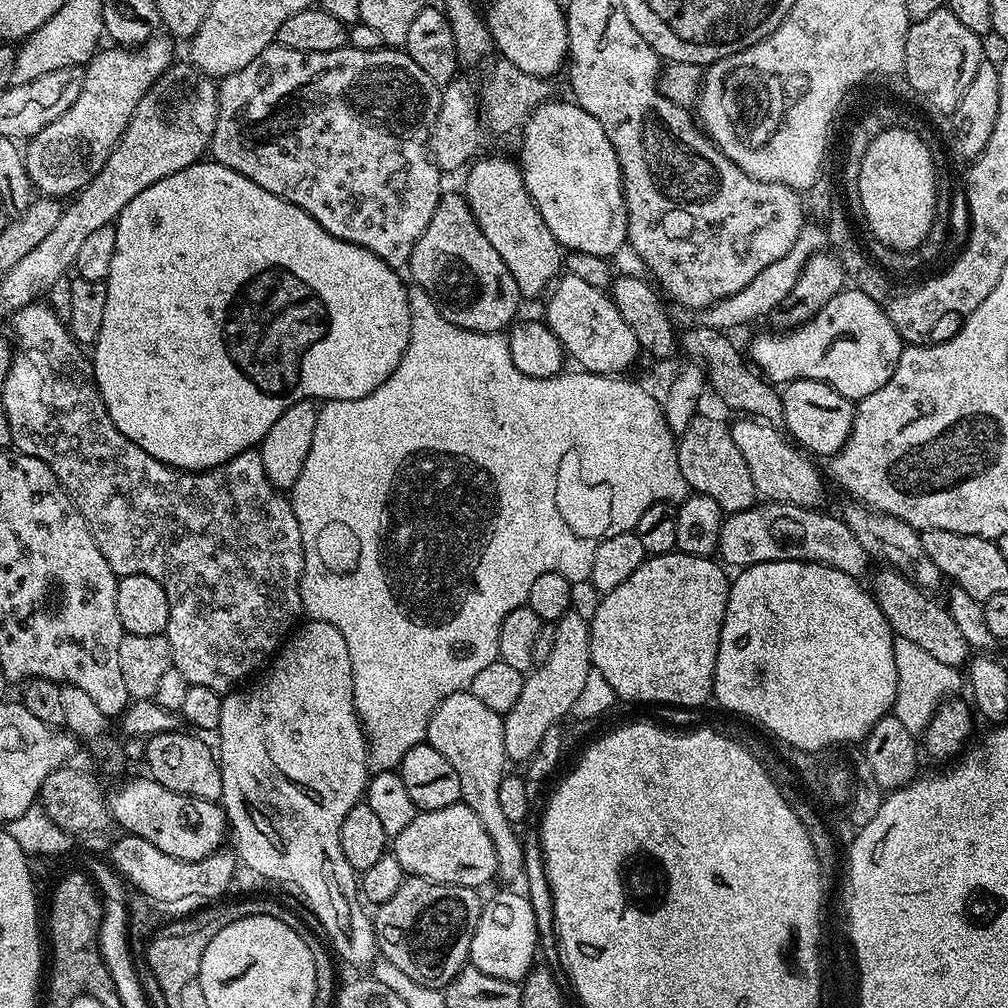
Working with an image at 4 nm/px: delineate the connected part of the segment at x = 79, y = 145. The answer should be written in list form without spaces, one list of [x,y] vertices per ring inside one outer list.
[[[153,35],[138,48],[108,46],[97,51],[84,68],[82,90],[78,90],[74,106],[27,141],[22,155],[32,187],[41,197],[71,197],[102,170],[146,90],[150,90],[155,80],[174,63],[173,41],[167,35],[160,35]]]

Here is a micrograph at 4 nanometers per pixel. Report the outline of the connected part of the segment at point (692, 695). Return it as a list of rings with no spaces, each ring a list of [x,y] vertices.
[[[678,551],[667,552],[661,556],[648,556],[638,566],[638,570],[634,570],[634,574],[630,574],[630,578],[626,578],[626,582],[621,582],[618,586],[614,586],[614,590],[605,592],[599,597],[600,601],[597,602],[592,616],[590,615],[588,626],[592,667],[602,674],[602,678],[606,678],[606,682],[610,682],[610,686],[614,686],[617,697],[621,701],[637,700],[640,704],[660,704],[659,706],[675,706],[696,710],[700,708],[699,704],[704,704],[710,700],[716,659],[718,658],[718,642],[722,634],[722,622],[726,614],[726,602],[728,601],[730,587],[730,576],[727,576],[723,570],[725,571],[715,559],[707,556],[691,556]]]

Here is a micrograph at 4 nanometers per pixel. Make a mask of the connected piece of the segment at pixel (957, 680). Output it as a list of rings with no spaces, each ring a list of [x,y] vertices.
[[[896,636],[894,639],[894,666],[898,674],[898,682],[896,683],[896,701],[892,703],[891,715],[896,716],[898,722],[902,722],[902,726],[906,726],[906,730],[910,730],[912,736],[923,737],[925,730],[930,726],[930,718],[934,718],[940,705],[959,693],[956,691],[959,690],[960,684],[962,688],[961,669],[938,662],[938,658],[926,654],[926,650],[922,650],[922,646],[914,646],[914,642],[901,636]]]

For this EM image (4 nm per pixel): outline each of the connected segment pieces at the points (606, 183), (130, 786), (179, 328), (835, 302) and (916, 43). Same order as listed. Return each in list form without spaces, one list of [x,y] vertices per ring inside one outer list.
[[[549,99],[528,116],[518,155],[520,173],[561,249],[610,258],[628,238],[620,163],[606,130],[598,126],[598,118],[586,114],[579,104],[565,100]]]
[[[128,780],[116,793],[107,797],[108,810],[113,821],[124,827],[130,836],[146,838],[152,848],[170,854],[179,860],[201,860],[219,851],[226,842],[230,829],[226,823],[224,809],[211,800],[199,800],[183,796],[174,790],[166,790],[157,780]]]
[[[215,162],[191,164],[186,166],[186,170],[178,170],[166,178],[154,182],[154,186],[146,186],[146,190],[142,190],[142,194],[135,196],[120,211],[120,215],[114,221],[114,227],[116,237],[114,238],[114,258],[110,262],[110,274],[106,281],[108,285],[106,311],[102,313],[102,330],[98,330],[98,338],[90,352],[92,373],[96,379],[96,389],[100,391],[100,397],[114,426],[118,426],[118,430],[122,430],[122,434],[126,434],[126,438],[130,438],[130,442],[142,446],[142,450],[146,450],[146,454],[158,458],[158,462],[168,464],[174,469],[186,472],[206,472],[209,468],[217,468],[218,465],[232,460],[238,454],[255,449],[270,430],[270,426],[274,426],[274,422],[278,422],[278,418],[282,418],[284,411],[303,400],[327,402],[366,398],[366,394],[378,390],[378,386],[382,386],[382,382],[386,382],[386,378],[390,378],[390,374],[394,374],[398,362],[402,362],[402,354],[406,354],[406,346],[410,342],[410,310],[408,309],[408,288],[400,281],[401,273],[397,269],[391,268],[386,262],[382,262],[382,258],[378,258],[378,254],[357,244],[346,242],[342,238],[334,238],[329,232],[322,230],[322,226],[318,226],[318,222],[314,222],[314,218],[310,218],[310,214],[306,214],[306,210],[294,206],[288,200],[278,198],[278,194],[270,194],[270,190],[262,190],[262,186],[258,186],[258,182],[250,182],[250,178],[246,178],[226,166]]]
[[[853,286],[830,298],[802,327],[783,334],[767,331],[753,338],[750,351],[751,363],[767,380],[777,386],[792,380],[826,382],[853,402],[874,394],[874,390],[890,382],[902,351],[898,330],[894,330],[882,304]]]
[[[947,6],[934,10],[934,14],[921,20],[913,20],[909,23],[906,34],[906,50],[904,51],[903,79],[908,79],[908,84],[929,104],[940,112],[951,114],[956,111],[958,102],[962,102],[962,94],[974,82],[974,74],[978,74],[978,66],[985,63],[982,37],[969,30]]]

